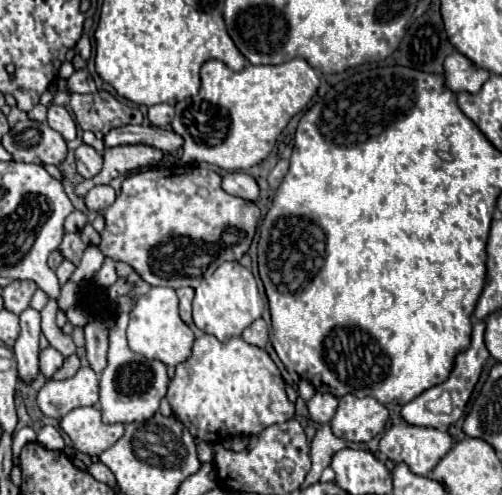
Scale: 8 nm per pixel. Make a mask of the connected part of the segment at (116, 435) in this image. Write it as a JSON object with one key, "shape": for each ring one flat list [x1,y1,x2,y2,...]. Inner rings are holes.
{"shape":[[97,407,73,409,61,419,61,427,71,437,75,449,87,455,101,455,105,449,115,445,125,433,123,423,103,423,101,411]]}

